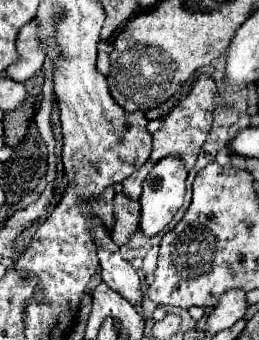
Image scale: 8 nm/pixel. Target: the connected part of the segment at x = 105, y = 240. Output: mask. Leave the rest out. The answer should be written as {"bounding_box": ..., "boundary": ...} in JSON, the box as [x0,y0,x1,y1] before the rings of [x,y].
{"bounding_box":[92,224,144,306],"boundary":[[[96,224],[92,232],[94,232],[94,242],[98,246],[104,284],[108,284],[120,296],[124,296],[124,300],[128,300],[132,306],[140,306],[144,294],[136,270],[132,268],[130,262],[126,262],[120,256],[120,248],[112,242],[110,234],[104,230],[104,224]]]}

